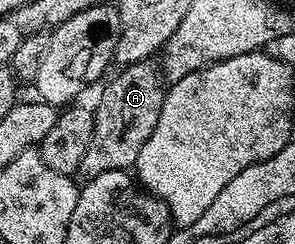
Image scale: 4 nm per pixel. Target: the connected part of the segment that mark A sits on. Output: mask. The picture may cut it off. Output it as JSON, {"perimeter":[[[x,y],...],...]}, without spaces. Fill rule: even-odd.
{"perimeter":[[[151,61],[136,62],[119,72],[121,74],[101,92],[100,103],[94,106],[94,136],[90,136],[90,148],[86,148],[79,169],[85,179],[102,172],[135,167],[138,152],[142,152],[142,144],[150,140],[150,132],[154,132],[154,124],[158,124],[162,112],[166,82]]]}

